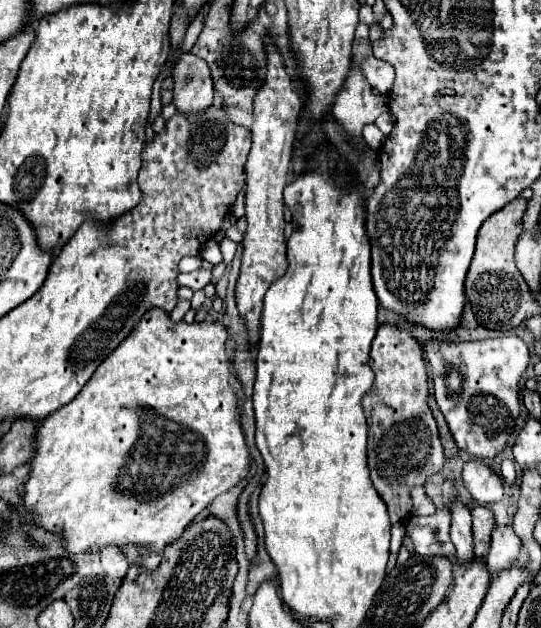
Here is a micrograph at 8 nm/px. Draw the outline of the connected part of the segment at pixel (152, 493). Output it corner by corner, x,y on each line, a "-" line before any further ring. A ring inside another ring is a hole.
155,307
155,309
149,309
149,311
139,319
139,323
133,327
133,331
119,343
119,347
101,363
101,367
97,367
97,371
93,373
93,379
89,379
89,383
85,383
85,387
81,389
81,395
77,395
77,399
73,399
73,403
67,403
65,407
61,407
61,411
55,411
53,415
49,415
49,419
45,419
45,421
39,425
37,433
35,433
35,457
33,457
33,463
29,465
29,479
27,479
25,485
23,485
23,505
25,505
27,513
33,517
33,527
43,527
43,529
47,529
49,533
57,535
57,537
61,539
63,547
65,547
69,553
99,551
99,549
109,547
109,545
115,545
115,547
121,547
121,549
127,547
127,545
139,545
139,547
145,547
149,553
161,555
163,549
165,549
169,543
177,541
177,539
181,537
181,533
185,531
185,527
187,527
203,509
207,509
207,507
211,505
211,501
213,501
217,495
221,495
223,491
227,491
229,487
233,487
233,485
241,479
241,475
245,475
245,471
249,471
249,449
247,449
247,445
245,445
245,437
243,437
243,431
241,431
241,425
239,425
237,399
235,399
235,393
233,393
233,389
231,389
231,385
229,385
229,373
231,373
229,367
231,367
231,365
229,365
229,353
227,353
227,349
225,349
227,337
229,337
229,335
227,335
227,329
225,329
221,323
211,323
211,321
191,323
191,325
187,325
185,321
175,323
175,321
169,319
169,315
165,315
163,309
157,309
157,307

